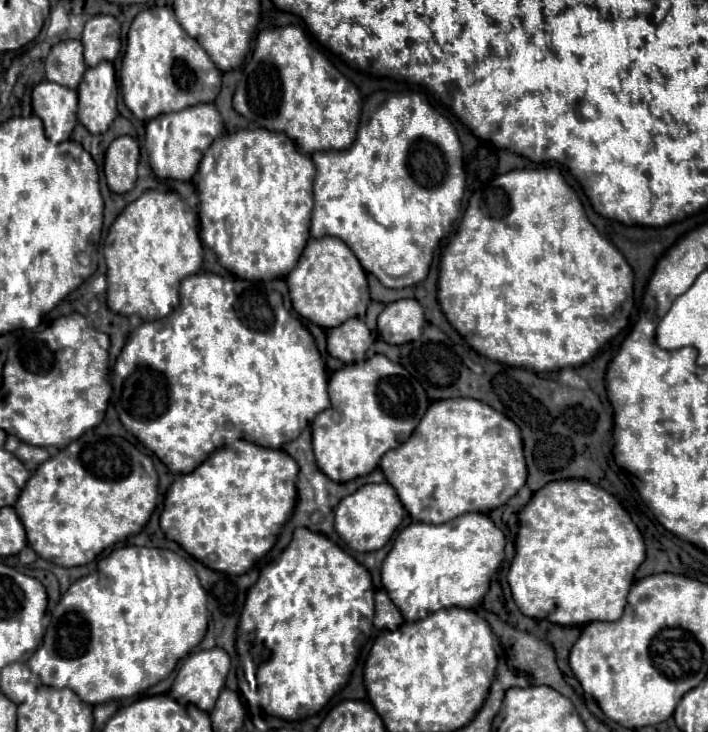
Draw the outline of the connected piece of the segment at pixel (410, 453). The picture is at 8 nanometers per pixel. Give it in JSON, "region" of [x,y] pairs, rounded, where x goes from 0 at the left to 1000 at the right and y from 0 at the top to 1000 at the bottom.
{"region":[[[654,542],[614,548],[603,559],[586,592],[566,611],[547,616],[535,638],[547,660],[558,665],[578,704],[586,712],[597,712],[597,714],[631,714],[645,704],[662,698],[691,701],[694,695],[713,690],[742,663],[744,654],[733,583],[710,564],[691,556],[688,551],[674,545],[654,545]]]}

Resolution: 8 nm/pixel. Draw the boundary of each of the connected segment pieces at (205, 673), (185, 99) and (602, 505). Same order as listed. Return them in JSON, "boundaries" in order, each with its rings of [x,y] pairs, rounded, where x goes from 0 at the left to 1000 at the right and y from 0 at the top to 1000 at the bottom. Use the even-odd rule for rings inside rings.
{"boundaries":[[[[312,884],[270,892],[250,917],[239,949],[256,963],[270,960],[295,974],[318,936],[323,911],[323,895]]],[[[210,10],[188,26],[171,89],[171,127],[179,149],[196,165],[213,165],[227,154],[258,152],[281,141],[301,141],[309,122],[312,97],[304,94],[284,61],[264,51],[242,10]]],[[[778,657],[761,668],[733,701],[727,761],[716,794],[725,818],[744,843],[773,843],[787,854],[829,854],[838,848],[871,848],[880,840],[888,802],[900,775],[911,764],[911,742],[877,687],[832,657]]]]}

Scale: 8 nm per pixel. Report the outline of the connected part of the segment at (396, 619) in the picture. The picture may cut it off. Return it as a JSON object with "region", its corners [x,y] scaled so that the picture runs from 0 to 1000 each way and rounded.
{"region":[[[534,805],[528,811],[530,839],[527,854],[532,859],[561,859],[569,851],[569,840],[555,827],[544,805]]]}

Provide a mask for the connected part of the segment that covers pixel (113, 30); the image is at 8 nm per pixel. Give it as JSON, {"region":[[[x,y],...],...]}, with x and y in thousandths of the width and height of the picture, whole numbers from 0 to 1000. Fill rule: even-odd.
{"region":[[[134,20],[120,31],[117,67],[123,92],[134,92],[143,83],[160,83],[171,67],[171,37],[157,20]]]}

